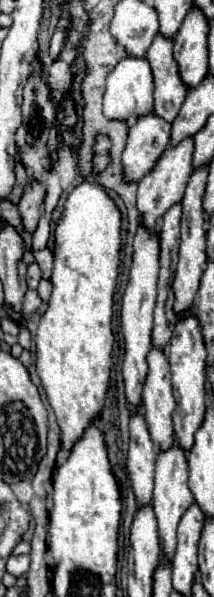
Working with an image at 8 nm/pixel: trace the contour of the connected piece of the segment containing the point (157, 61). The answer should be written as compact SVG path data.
M155 35L145 55L151 63L155 77L155 107L153 111L165 121L173 121L183 105L187 85L181 81L179 65L173 57L173 37Z

